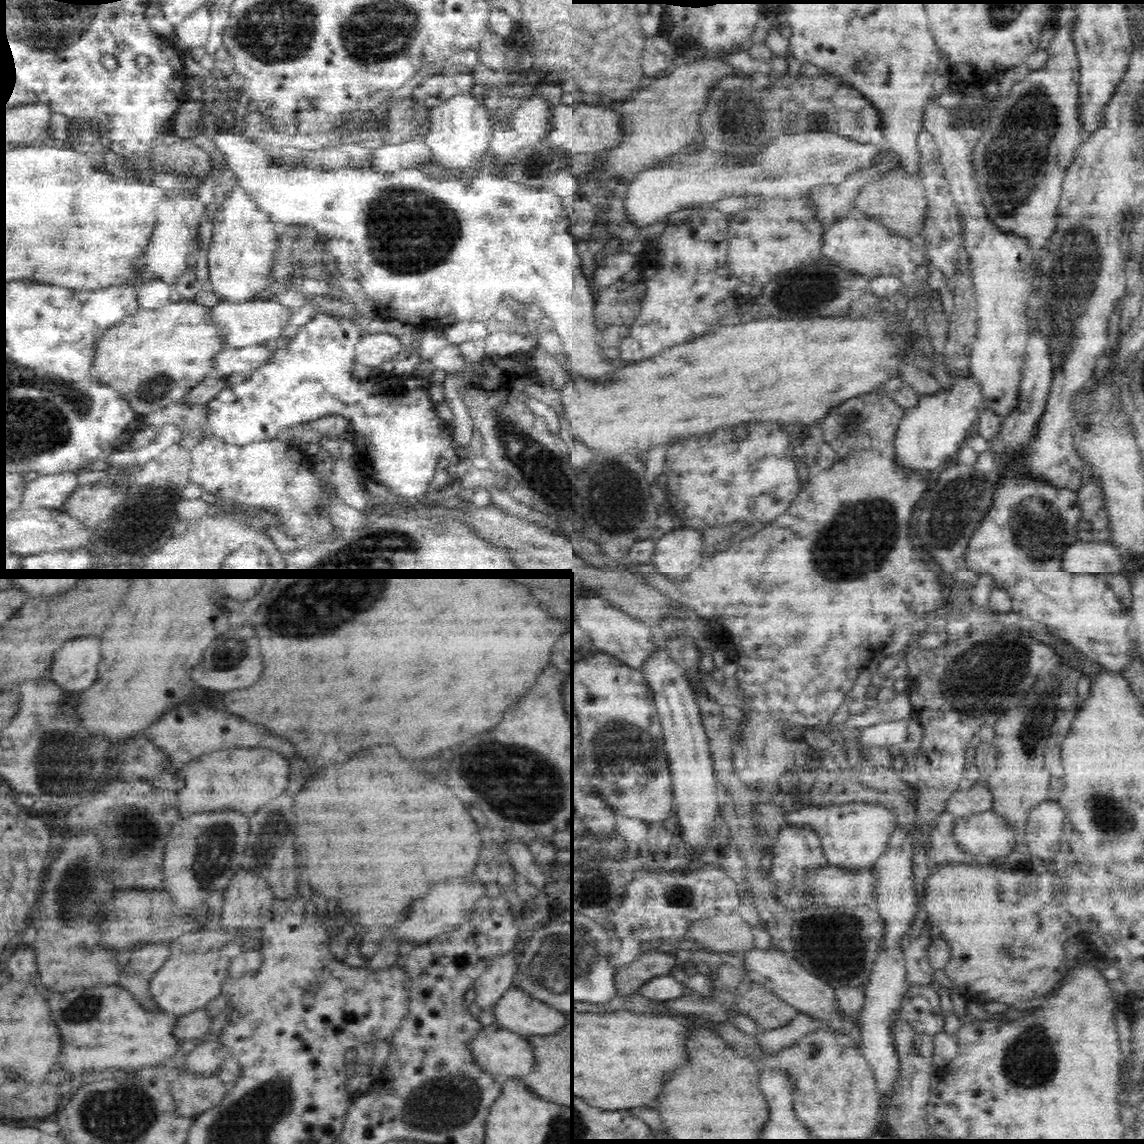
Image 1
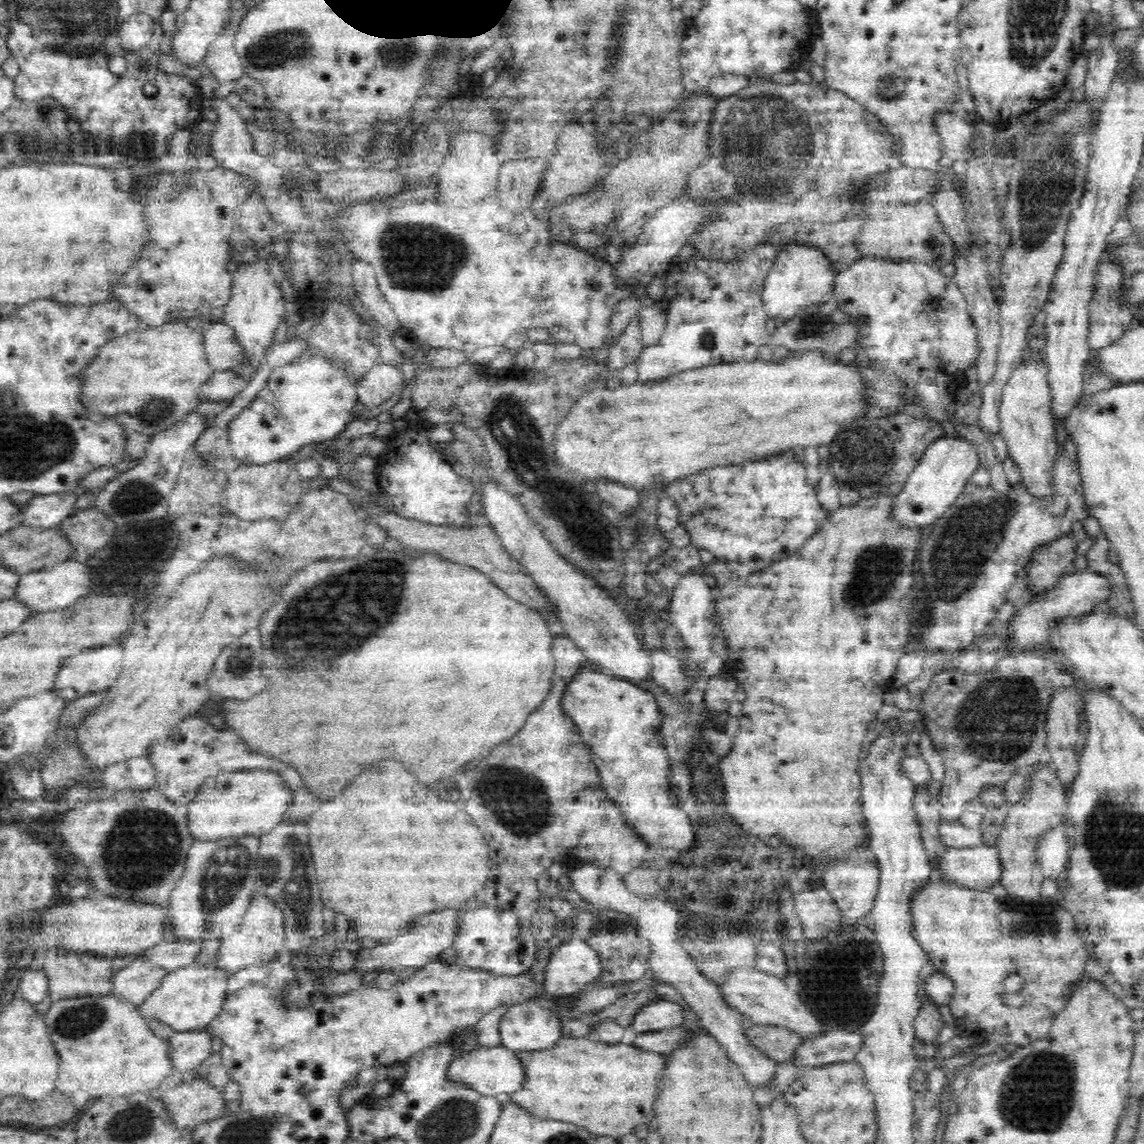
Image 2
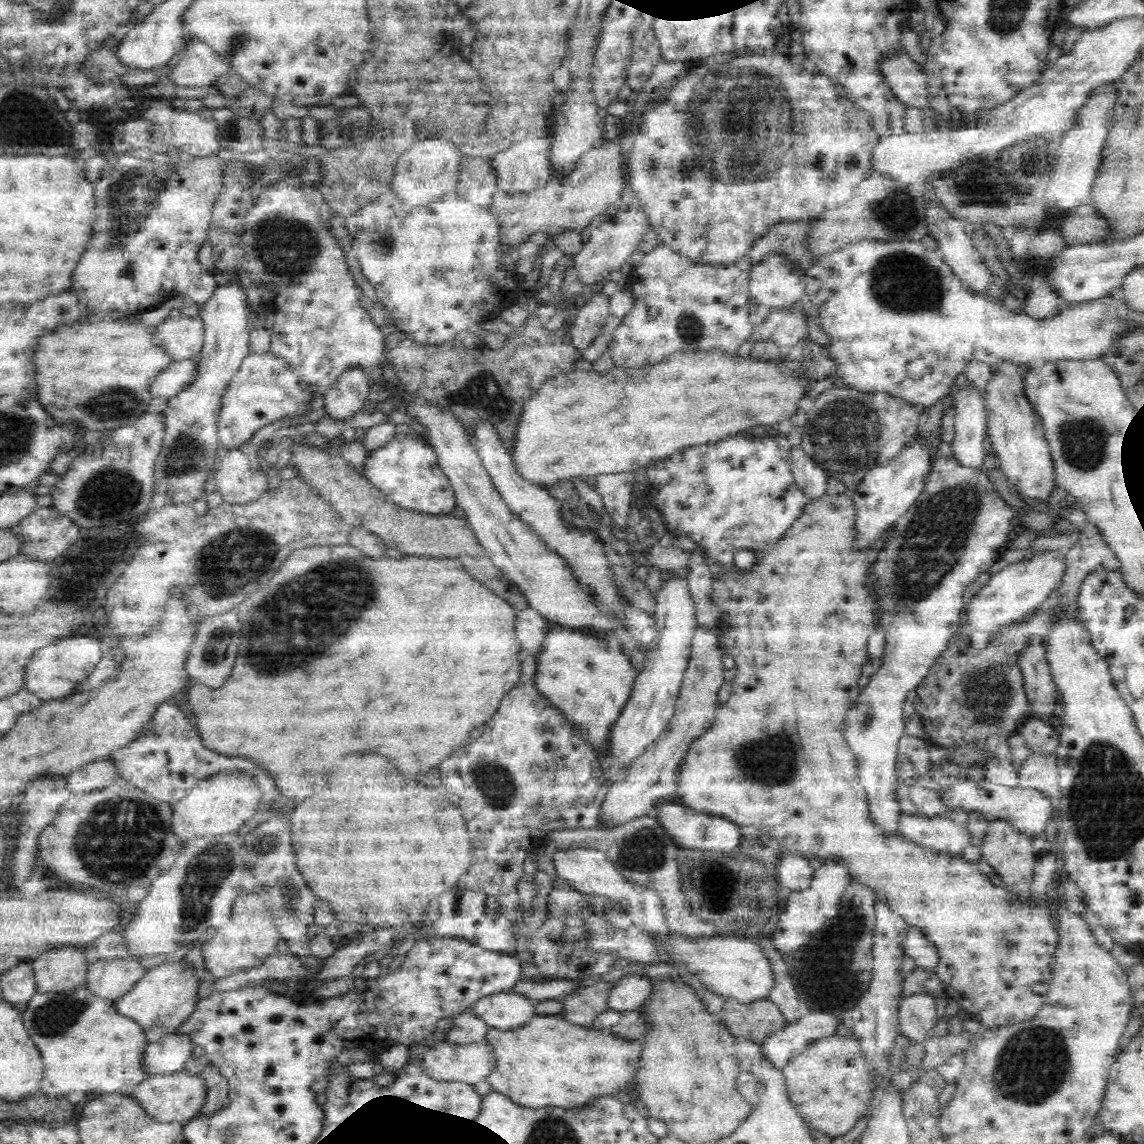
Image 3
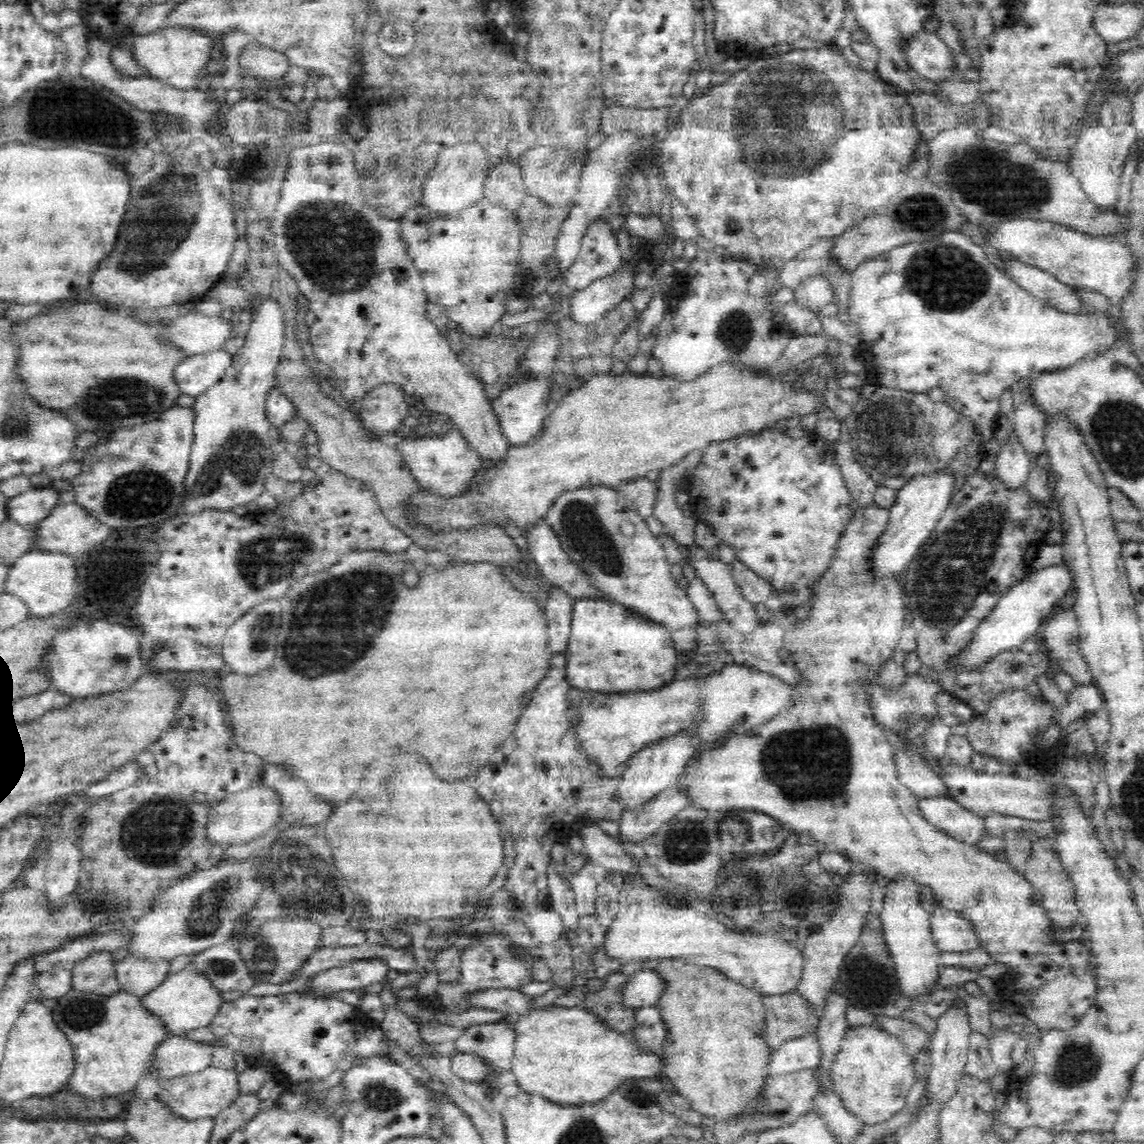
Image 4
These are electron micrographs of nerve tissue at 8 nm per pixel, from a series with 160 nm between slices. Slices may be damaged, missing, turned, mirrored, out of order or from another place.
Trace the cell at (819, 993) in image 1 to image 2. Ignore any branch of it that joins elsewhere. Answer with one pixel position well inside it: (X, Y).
(767, 999)

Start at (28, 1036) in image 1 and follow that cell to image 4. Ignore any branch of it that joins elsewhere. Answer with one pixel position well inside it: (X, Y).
(39, 1058)

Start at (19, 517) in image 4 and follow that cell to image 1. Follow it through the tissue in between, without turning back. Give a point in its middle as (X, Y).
(52, 490)

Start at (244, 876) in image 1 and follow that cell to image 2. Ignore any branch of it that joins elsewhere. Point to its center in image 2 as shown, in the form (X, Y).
(261, 934)

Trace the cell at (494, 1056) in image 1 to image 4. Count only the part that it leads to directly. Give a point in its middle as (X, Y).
(470, 1066)

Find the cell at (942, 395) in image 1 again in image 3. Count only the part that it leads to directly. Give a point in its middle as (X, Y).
(887, 492)

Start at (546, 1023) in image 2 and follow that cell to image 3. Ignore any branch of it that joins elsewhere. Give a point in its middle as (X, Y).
(510, 1010)

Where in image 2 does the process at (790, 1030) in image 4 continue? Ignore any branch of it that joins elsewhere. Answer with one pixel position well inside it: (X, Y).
(781, 1044)

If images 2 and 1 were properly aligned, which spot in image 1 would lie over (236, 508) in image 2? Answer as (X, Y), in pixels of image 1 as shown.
(222, 490)

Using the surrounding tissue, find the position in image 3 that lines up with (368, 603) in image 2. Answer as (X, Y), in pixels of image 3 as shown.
(351, 586)

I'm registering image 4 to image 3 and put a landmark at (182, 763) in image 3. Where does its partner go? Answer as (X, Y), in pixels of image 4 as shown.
(225, 752)

